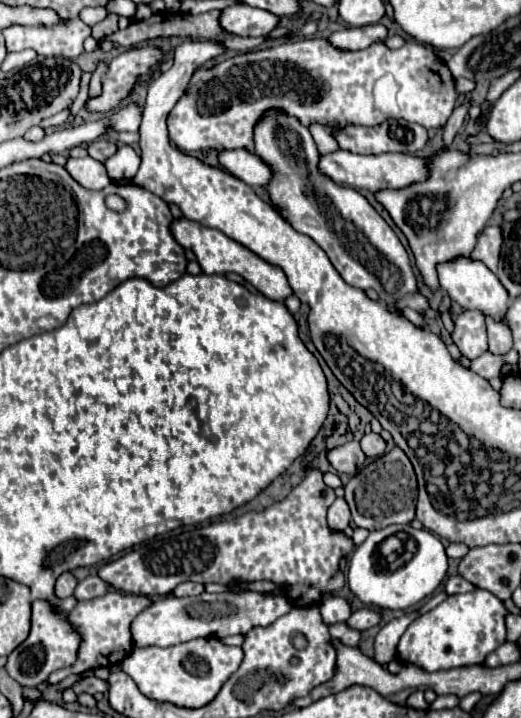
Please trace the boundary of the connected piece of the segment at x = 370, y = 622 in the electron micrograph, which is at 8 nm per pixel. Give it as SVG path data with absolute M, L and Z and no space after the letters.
M370 608L356 610L356 612L346 620L348 628L352 628L352 630L360 630L360 632L364 632L364 630L376 626L378 622L380 622L380 614L374 612L374 610L370 610Z

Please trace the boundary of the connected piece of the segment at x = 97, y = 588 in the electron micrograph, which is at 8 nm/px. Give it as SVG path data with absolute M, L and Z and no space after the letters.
M88 576L82 582L78 582L72 596L76 600L92 600L92 598L98 598L104 594L106 594L106 582L100 576Z

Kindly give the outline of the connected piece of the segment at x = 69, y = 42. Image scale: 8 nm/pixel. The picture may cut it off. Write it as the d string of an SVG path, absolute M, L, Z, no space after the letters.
M80 18L66 20L52 28L46 26L10 26L4 32L8 52L32 48L42 56L78 58L84 52L84 40L90 36L90 26Z

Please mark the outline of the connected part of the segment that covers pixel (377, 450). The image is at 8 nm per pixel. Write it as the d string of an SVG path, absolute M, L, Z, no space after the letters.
M374 432L364 434L364 438L360 440L360 444L362 444L364 454L366 456L372 456L372 458L380 458L384 454L384 450L386 450L384 438L380 434L374 434Z

